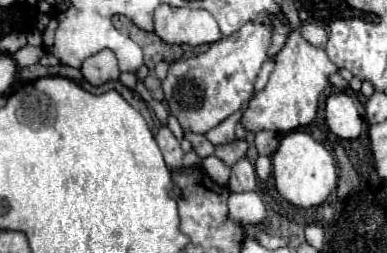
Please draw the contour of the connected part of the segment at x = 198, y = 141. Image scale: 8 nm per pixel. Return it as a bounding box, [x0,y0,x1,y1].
[186,133,214,159]

